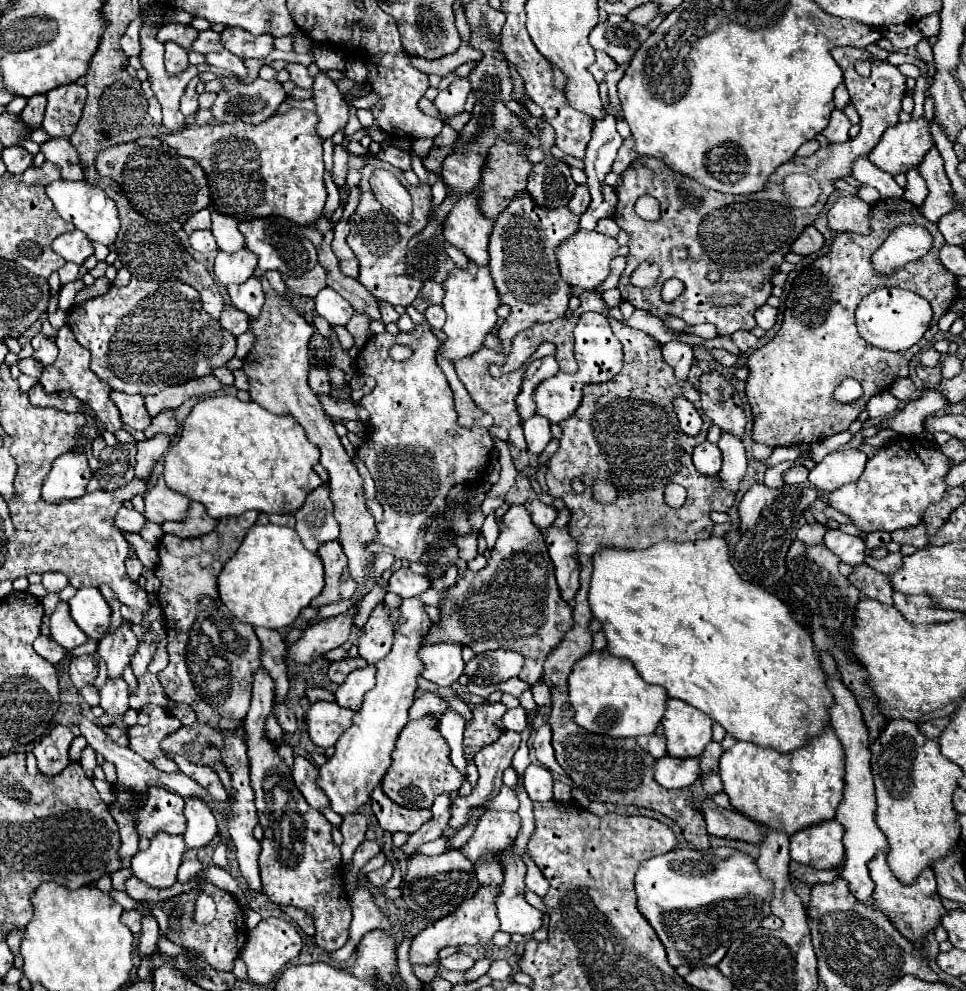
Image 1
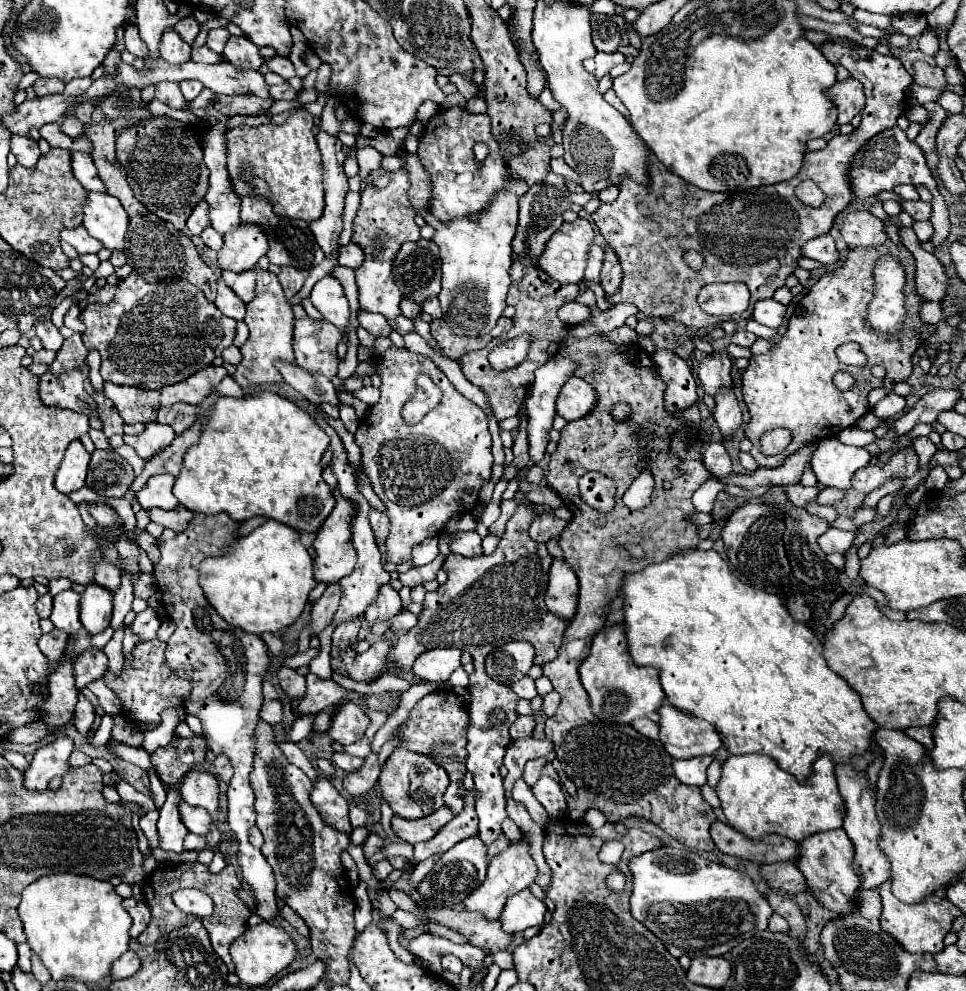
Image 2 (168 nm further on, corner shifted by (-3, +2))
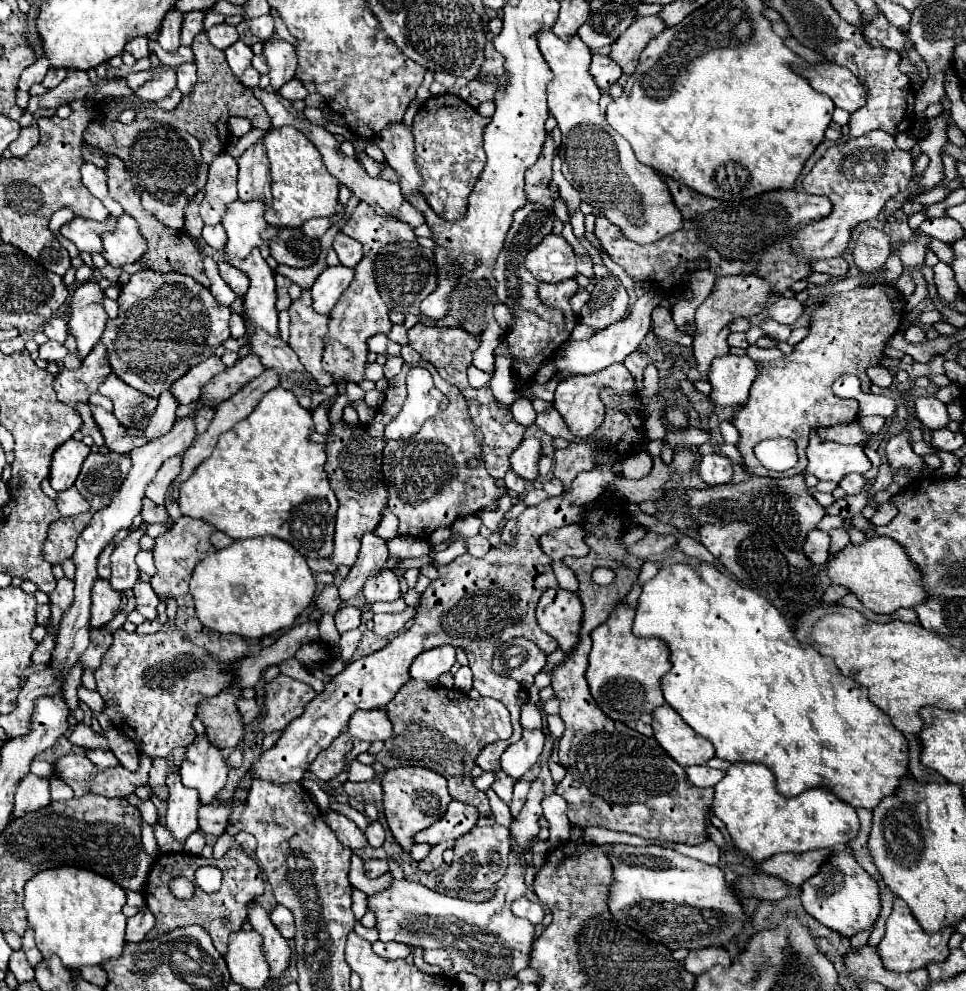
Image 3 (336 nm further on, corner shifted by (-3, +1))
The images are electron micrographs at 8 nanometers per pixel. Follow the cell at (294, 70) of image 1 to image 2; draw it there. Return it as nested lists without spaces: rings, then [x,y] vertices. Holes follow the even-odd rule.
[[[271,56],[271,58],[265,58],[265,62],[267,62],[267,66],[269,66],[271,72],[283,76],[285,80],[289,80],[289,78],[295,76],[295,68],[293,68],[293,64],[291,64],[289,58],[283,58],[283,56]]]

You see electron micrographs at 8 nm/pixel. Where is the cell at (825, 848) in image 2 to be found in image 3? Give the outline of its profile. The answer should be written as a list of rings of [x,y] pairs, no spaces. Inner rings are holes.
[[[847,845],[835,847],[819,871],[801,885],[801,901],[809,915],[845,937],[853,937],[857,931],[873,925],[881,911],[877,883],[857,863],[853,849]]]

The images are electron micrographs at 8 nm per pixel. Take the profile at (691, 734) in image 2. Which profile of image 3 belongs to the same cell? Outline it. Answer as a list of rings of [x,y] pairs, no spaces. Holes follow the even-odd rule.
[[[667,703],[653,711],[653,731],[657,743],[673,757],[679,765],[705,765],[711,757],[715,757],[713,743],[705,737],[699,737],[681,715],[669,707]]]

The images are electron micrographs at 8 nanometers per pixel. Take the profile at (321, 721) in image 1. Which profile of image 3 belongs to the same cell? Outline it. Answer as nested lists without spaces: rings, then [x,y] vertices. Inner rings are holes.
[[[361,709],[361,711],[355,711],[353,717],[349,719],[347,733],[353,739],[361,739],[361,741],[377,741],[377,739],[385,741],[387,737],[391,737],[391,721],[385,711]]]

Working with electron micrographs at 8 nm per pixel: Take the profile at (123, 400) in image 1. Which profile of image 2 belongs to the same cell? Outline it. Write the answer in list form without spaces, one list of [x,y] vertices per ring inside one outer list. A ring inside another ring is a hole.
[[[105,382],[103,392],[115,404],[115,408],[121,414],[125,424],[137,424],[137,422],[147,424],[147,422],[157,420],[159,392],[119,386],[119,384],[111,384],[111,382]]]

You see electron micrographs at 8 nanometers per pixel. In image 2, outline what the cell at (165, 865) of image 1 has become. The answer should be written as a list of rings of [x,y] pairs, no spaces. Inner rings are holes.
[[[169,788],[165,804],[159,808],[159,822],[157,822],[161,848],[175,850],[177,854],[183,852],[183,838],[189,832],[181,820],[181,814],[179,814],[179,800],[181,800],[179,790]]]

